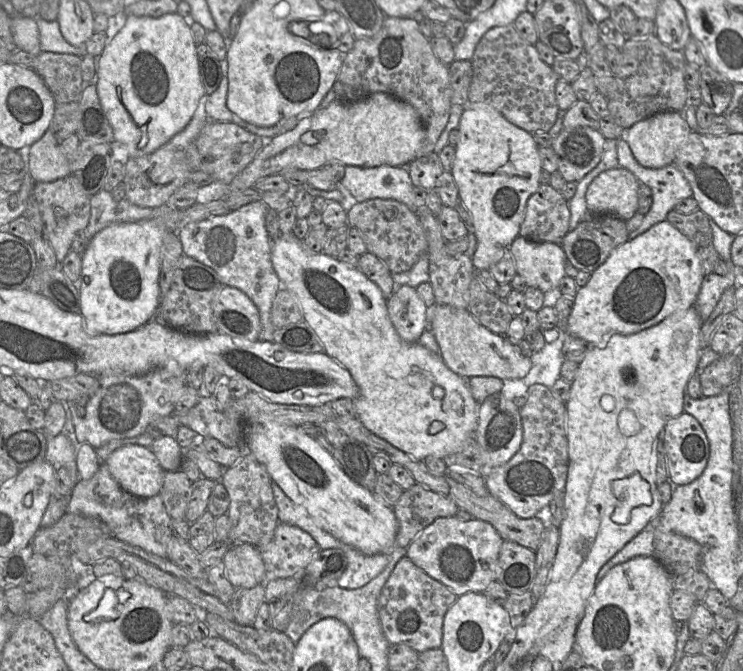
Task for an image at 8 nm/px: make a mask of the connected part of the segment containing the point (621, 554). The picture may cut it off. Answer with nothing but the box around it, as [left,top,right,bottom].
[596,527,654,583]

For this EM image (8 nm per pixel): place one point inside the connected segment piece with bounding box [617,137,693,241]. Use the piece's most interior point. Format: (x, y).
(668, 184)

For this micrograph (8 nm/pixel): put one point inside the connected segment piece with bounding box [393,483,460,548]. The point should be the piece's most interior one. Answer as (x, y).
(418, 507)

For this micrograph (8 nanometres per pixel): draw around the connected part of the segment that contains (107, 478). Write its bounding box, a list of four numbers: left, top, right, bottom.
[66,463,173,557]

